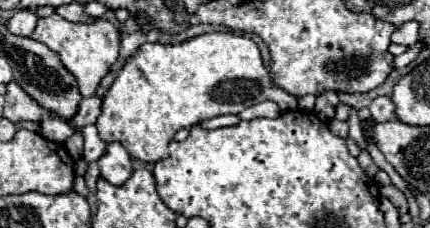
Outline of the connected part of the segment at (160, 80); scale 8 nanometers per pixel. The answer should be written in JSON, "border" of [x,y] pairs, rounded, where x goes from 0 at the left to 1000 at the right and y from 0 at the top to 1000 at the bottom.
{"border":[[[479,145],[465,162],[451,162],[442,180],[414,189],[414,197],[377,197],[377,189],[335,189],[321,206],[321,224],[288,276],[284,311],[265,346],[260,382],[251,390],[237,461],[237,496],[223,531],[233,610],[242,627],[284,627],[293,662],[335,706],[335,715],[363,715],[391,680],[391,627],[405,610],[405,592],[428,557],[451,557],[456,539],[474,522],[493,522],[502,504],[526,496],[558,496],[567,469],[586,469],[609,443],[637,443],[656,487],[684,487],[693,478],[688,425],[670,417],[651,382],[633,373],[628,320],[609,276],[600,197],[553,145]]]}

